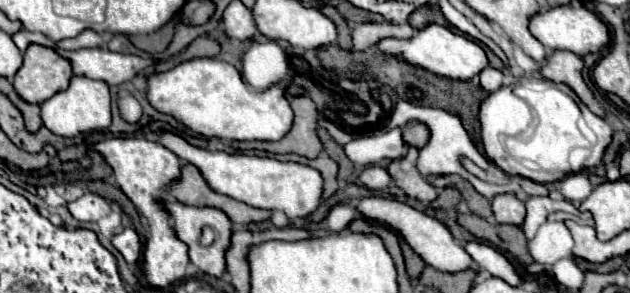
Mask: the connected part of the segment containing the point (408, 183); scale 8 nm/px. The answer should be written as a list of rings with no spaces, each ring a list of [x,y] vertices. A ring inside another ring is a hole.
[[[408,147],[408,155],[396,161],[390,161],[386,165],[392,181],[412,199],[418,199],[422,203],[430,203],[436,199],[436,189],[418,173],[416,169],[416,157],[418,149]]]

